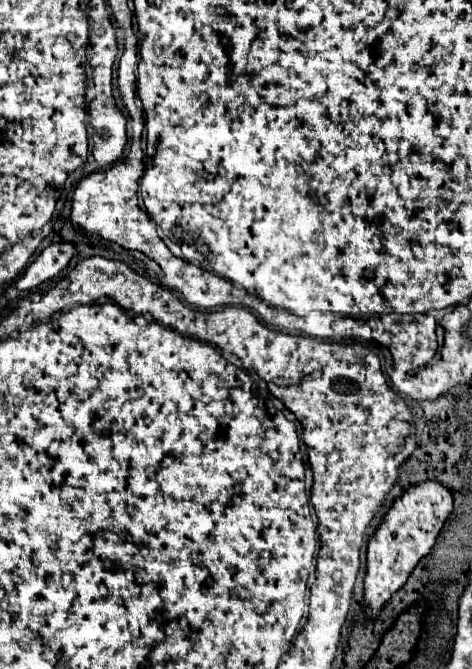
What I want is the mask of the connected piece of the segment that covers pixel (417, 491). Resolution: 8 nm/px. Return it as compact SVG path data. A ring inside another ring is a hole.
M438 482L408 488L398 498L368 544L368 572L364 578L364 616L374 622L384 604L406 584L414 566L432 550L438 532L452 512L452 494Z

